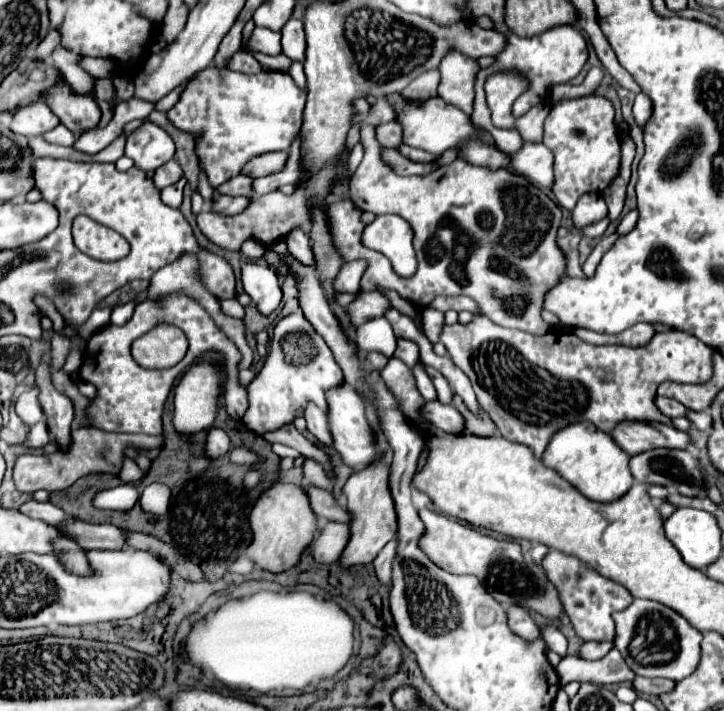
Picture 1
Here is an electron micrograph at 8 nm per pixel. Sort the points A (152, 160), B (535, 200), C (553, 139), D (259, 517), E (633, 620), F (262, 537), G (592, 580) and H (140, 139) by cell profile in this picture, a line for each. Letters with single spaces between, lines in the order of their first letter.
A H
B
C
D F
E
G

